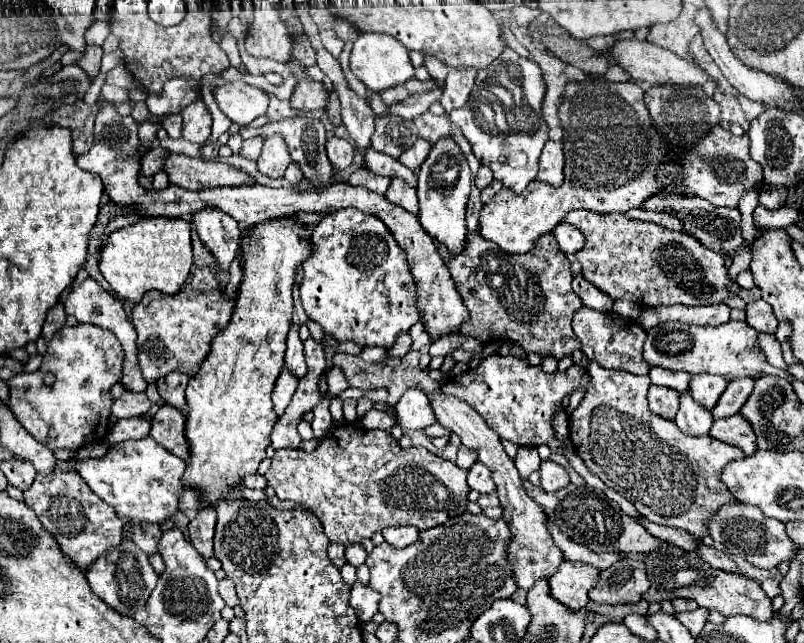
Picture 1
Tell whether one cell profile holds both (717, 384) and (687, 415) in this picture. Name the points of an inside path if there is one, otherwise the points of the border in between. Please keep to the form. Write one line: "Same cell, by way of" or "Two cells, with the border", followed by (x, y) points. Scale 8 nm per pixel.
Two cells, with the border (688, 391), (692, 395), (692, 398), (694, 398), (694, 400), (698, 402), (698, 404), (701, 404), (704, 408), (707, 408), (709, 411), (711, 411)

